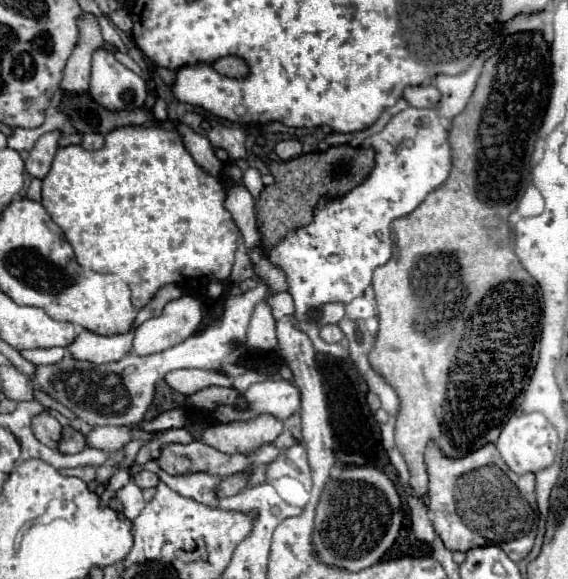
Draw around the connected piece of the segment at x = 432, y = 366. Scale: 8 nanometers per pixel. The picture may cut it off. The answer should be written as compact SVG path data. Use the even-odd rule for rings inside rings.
M518 33L518 35L508 35L504 41L504 47L492 55L482 69L480 81L474 89L474 95L468 103L468 107L456 115L452 119L452 129L450 129L450 147L452 151L452 171L448 181L444 181L444 185L436 191L432 191L416 209L416 213L412 213L412 217L402 217L396 219L392 223L392 259L378 267L372 273L372 281L368 289L364 291L364 295L352 299L350 303L344 304L344 317L342 319L350 319L346 309L348 307L376 307L376 315L366 317L366 319L350 319L350 321L366 322L365 331L368 331L368 319L378 317L380 329L376 335L376 343L374 349L370 353L370 363L372 367L396 389L398 397L400 397L400 413L396 417L396 445L400 449L400 453L404 455L412 479L410 485L414 489L416 495L424 495L426 493L426 475L424 475L424 449L426 443L430 439L434 439L440 449L444 449L444 453L448 453L450 457L462 457L464 453L472 453L476 449L480 449L480 445L486 443L496 443L500 429L504 427L504 423L508 421L508 415L512 411L514 399L524 391L524 383L530 381L532 373L534 373L534 365L538 361L538 349L540 349L540 323L542 323L542 311L540 311L540 287L536 285L536 281L532 281L532 277L524 271L524 267L520 265L518 257L514 255L514 251L510 251L510 223L508 223L508 215L516 209L518 199L522 199L524 191L526 191L526 183L528 183L528 175L530 175L530 157L534 151L534 141L536 141L536 131L540 127L542 115L544 115L544 107L548 101L548 91L550 91L550 51L546 41L542 39L540 33Z

